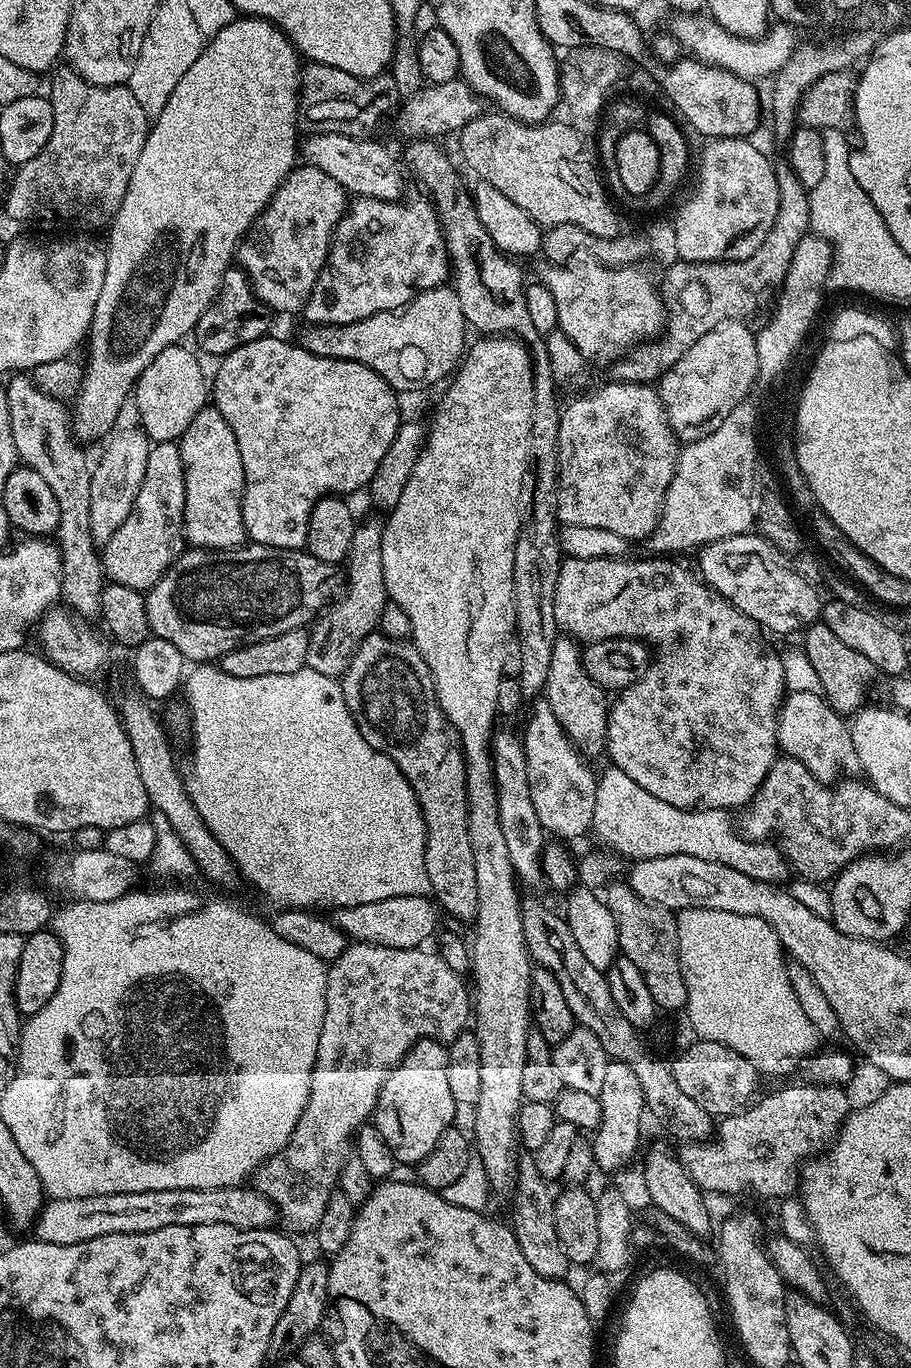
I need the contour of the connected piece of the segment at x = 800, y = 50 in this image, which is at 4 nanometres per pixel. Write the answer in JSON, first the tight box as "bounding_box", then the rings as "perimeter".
{"bounding_box":[770,32,878,142],"perimeter":[[[852,32],[849,36],[840,36],[837,40],[826,41],[825,44],[801,43],[790,58],[790,62],[786,62],[786,66],[782,66],[782,70],[778,70],[770,80],[772,84],[772,128],[776,131],[777,138],[784,142],[791,137],[798,124],[800,100],[806,94],[806,90],[810,90],[810,86],[818,82],[818,78],[851,69],[853,67],[851,64],[858,63],[859,65],[865,58],[873,55],[877,43],[878,36],[872,32]]]}

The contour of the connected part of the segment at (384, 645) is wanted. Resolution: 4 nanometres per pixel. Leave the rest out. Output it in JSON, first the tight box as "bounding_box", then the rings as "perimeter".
{"bounding_box":[342,630,478,921],"perimeter":[[[377,630],[356,647],[342,683],[346,706],[350,706],[362,738],[389,756],[416,792],[424,819],[426,878],[430,878],[435,903],[456,920],[475,921],[478,878],[474,878],[474,850],[470,850],[464,751],[440,708],[430,666],[415,644],[383,636]]]}

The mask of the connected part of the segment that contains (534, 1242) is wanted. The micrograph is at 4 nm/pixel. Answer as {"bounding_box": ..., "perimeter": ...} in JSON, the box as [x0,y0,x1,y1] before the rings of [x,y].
{"bounding_box":[510,1155,570,1280],"perimeter":[[[521,1155],[516,1166],[516,1187],[510,1196],[512,1199],[510,1227],[518,1238],[518,1246],[526,1262],[530,1262],[530,1266],[534,1266],[538,1274],[551,1280],[559,1280],[567,1277],[570,1265],[562,1250],[562,1242],[558,1242],[558,1226],[554,1226],[556,1196],[548,1188],[551,1188],[549,1181],[544,1180],[542,1174],[538,1174],[535,1155]]]}

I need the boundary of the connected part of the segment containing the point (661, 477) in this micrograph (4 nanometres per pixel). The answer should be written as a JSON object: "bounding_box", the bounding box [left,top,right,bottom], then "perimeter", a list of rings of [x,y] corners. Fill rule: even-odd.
{"bounding_box":[558,382,678,542],"perimeter":[[[611,382],[604,384],[597,392],[589,396],[580,396],[569,404],[563,405],[560,413],[560,429],[558,430],[558,454],[560,455],[560,493],[558,494],[558,520],[561,525],[598,526],[599,529],[612,530],[629,542],[647,541],[648,535],[660,521],[660,508],[664,505],[666,490],[670,486],[670,478],[674,478],[676,457],[678,455],[678,441],[668,425],[668,414],[664,410],[664,402],[660,399],[659,391],[646,384],[626,384]],[[616,444],[620,444],[620,468],[616,468]]]}

